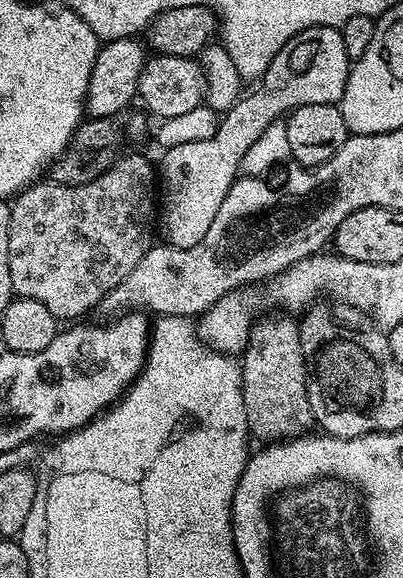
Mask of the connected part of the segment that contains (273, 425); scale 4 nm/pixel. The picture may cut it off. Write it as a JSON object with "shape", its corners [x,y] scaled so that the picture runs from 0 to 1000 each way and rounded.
{"shape":[[[685,542],[677,552],[658,559],[638,557],[615,580],[615,599],[600,609],[596,651],[605,664],[605,699],[615,723],[615,744],[628,754],[655,763],[712,763],[739,760],[777,744],[779,727],[764,685],[764,633],[754,628],[754,612],[744,595],[744,562],[722,543]]]}

